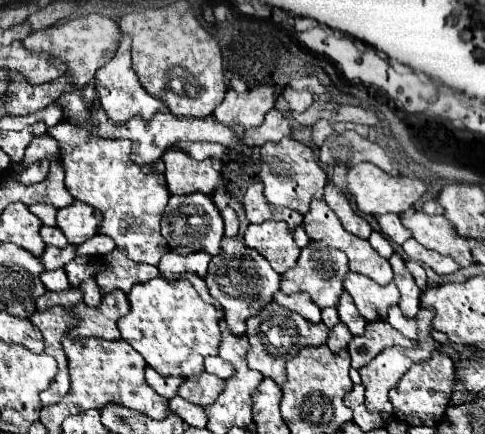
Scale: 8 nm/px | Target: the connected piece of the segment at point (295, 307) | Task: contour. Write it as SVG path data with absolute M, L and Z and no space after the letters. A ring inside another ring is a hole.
M278 290L274 294L274 300L292 312L298 312L306 320L312 320L314 324L316 324L316 320L320 320L320 308L316 308L316 304L312 302L312 298L308 294L290 294L288 296Z

